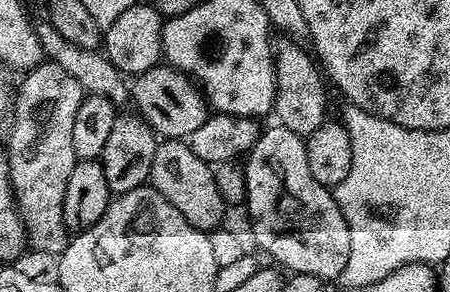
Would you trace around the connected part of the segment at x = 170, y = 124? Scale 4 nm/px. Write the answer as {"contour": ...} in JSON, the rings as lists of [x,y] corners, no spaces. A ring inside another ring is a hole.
{"contour":[[[170,64],[149,68],[149,72],[134,75],[130,83],[131,102],[136,106],[138,117],[142,118],[156,135],[167,140],[187,140],[209,117],[209,107],[202,90],[187,74],[182,74]]]}

